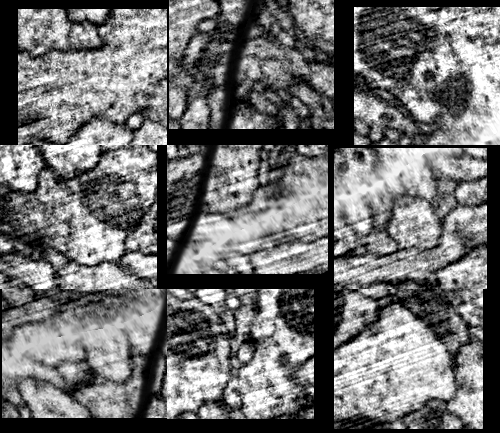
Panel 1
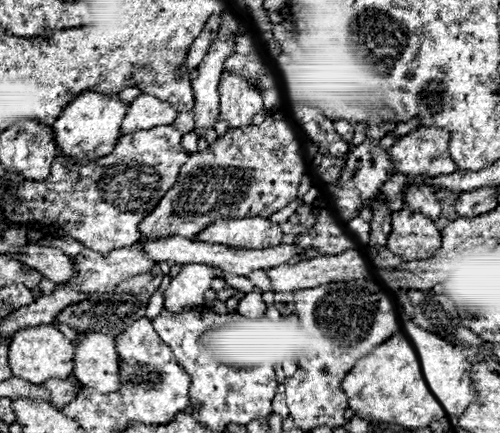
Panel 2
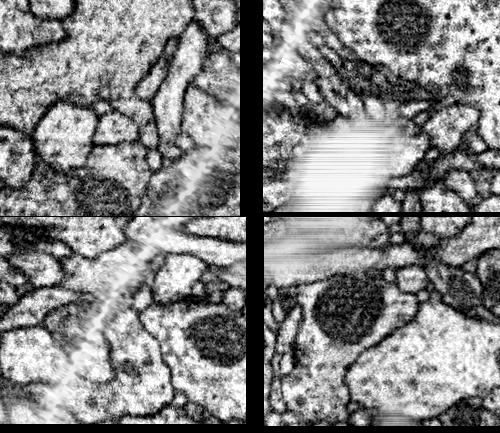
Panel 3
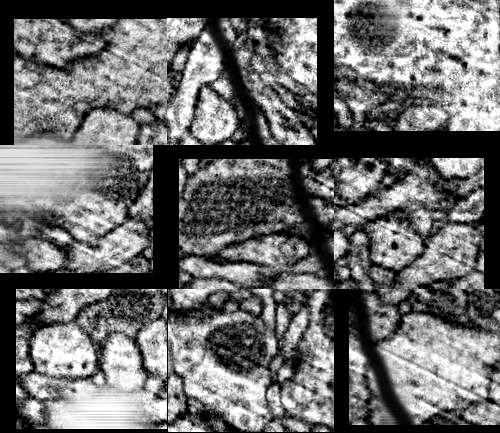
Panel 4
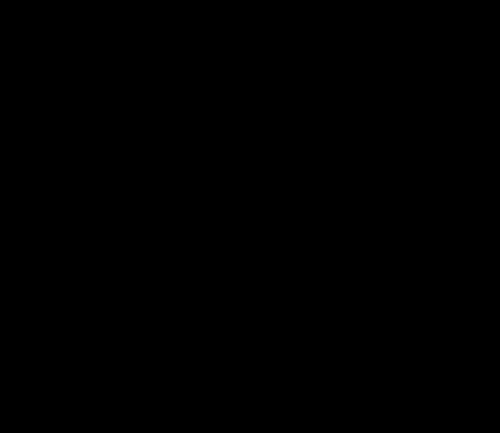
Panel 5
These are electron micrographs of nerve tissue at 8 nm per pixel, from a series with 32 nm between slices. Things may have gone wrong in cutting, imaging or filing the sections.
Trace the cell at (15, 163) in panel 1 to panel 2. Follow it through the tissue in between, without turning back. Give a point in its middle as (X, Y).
(25, 147)

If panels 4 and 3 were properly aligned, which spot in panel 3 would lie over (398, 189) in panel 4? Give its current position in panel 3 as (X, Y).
(444, 158)

